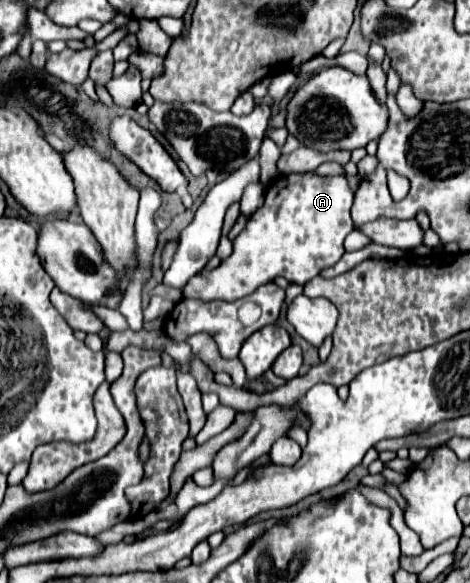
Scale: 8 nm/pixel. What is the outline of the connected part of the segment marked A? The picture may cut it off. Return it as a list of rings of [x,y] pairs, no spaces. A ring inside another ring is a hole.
[[[291,173],[283,175],[281,179],[275,179],[271,189],[277,189],[277,197],[267,197],[263,207],[257,209],[243,231],[233,241],[233,253],[221,261],[221,265],[213,271],[201,271],[189,283],[183,287],[183,297],[213,301],[235,301],[249,293],[253,293],[257,287],[271,283],[275,277],[285,277],[289,283],[305,285],[309,279],[319,275],[321,269],[331,267],[341,259],[345,253],[343,239],[347,233],[353,231],[351,221],[351,205],[353,205],[353,193],[347,185],[345,177],[321,177],[317,173]]]

